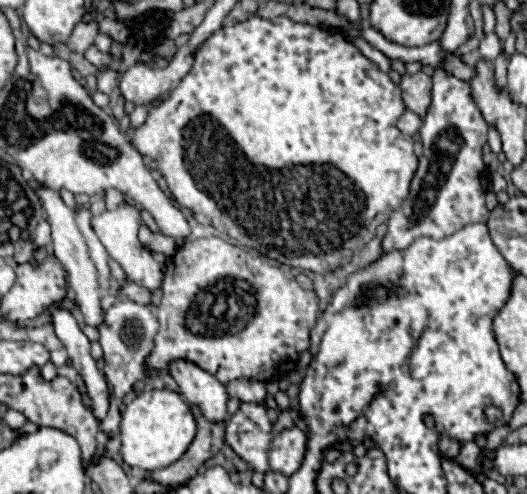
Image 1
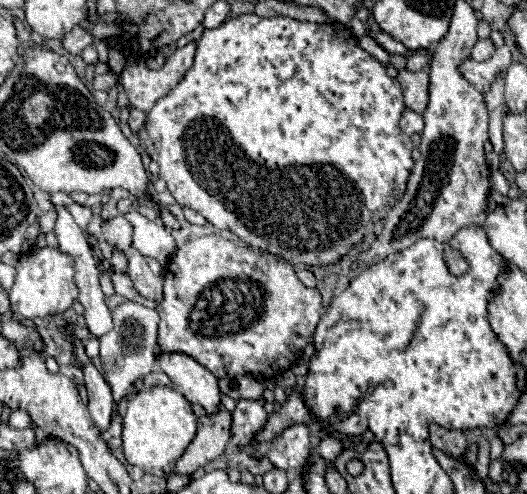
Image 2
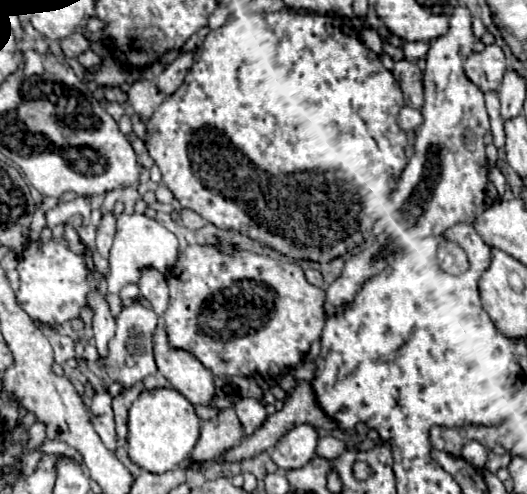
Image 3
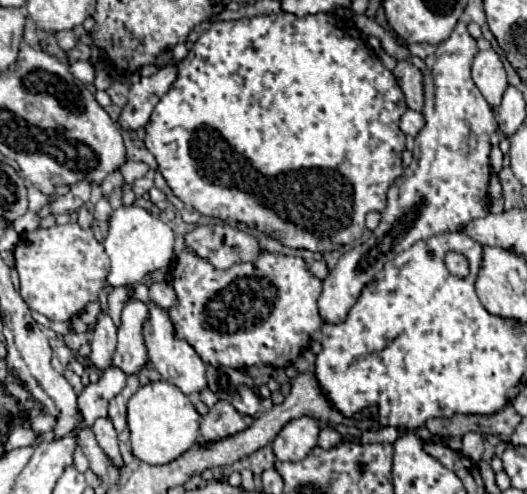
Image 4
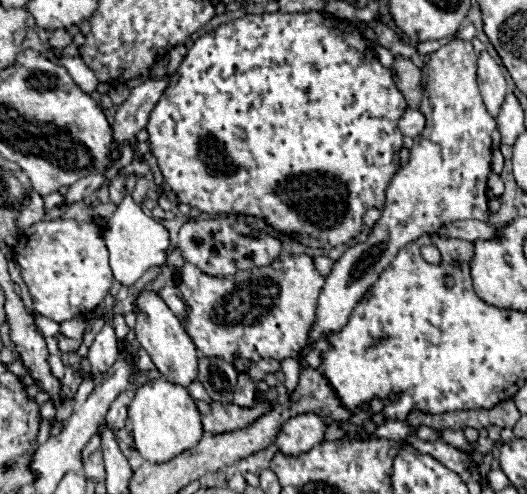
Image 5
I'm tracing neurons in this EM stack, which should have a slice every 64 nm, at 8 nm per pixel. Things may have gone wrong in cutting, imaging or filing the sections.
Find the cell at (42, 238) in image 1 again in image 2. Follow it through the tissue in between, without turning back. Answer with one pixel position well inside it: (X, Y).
(47, 220)

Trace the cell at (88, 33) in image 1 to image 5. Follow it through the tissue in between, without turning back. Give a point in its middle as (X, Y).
(58, 41)

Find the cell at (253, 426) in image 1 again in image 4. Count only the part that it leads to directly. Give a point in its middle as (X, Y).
(248, 402)

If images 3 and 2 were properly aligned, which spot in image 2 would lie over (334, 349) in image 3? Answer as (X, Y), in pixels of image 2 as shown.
(332, 345)

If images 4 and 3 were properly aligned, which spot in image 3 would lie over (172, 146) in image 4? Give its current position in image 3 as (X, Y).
(174, 150)

